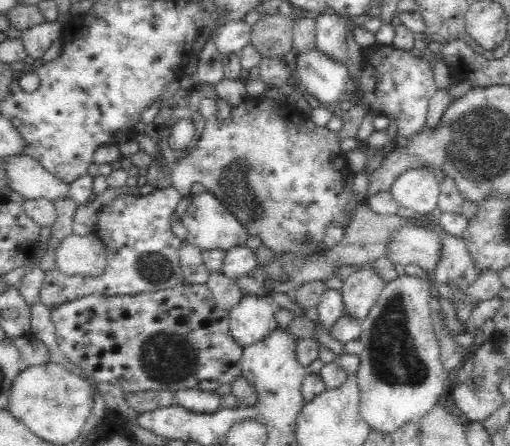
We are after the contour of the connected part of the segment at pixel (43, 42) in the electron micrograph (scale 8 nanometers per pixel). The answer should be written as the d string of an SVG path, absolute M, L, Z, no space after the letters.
M45 21L22 31L21 40L29 57L40 59L55 40L63 37L65 25Z

